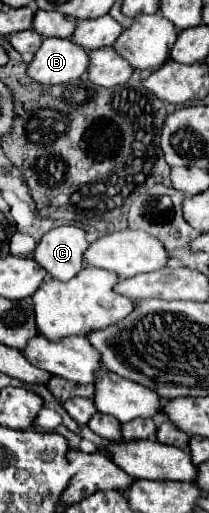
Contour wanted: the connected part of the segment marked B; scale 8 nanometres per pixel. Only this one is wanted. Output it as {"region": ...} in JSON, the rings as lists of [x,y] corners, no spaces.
{"region":[[[48,37],[42,41],[40,49],[36,51],[34,61],[28,65],[28,75],[44,85],[58,85],[58,83],[68,83],[68,81],[80,79],[88,71],[88,67],[90,67],[90,57],[82,45],[76,45],[70,39]]]}

